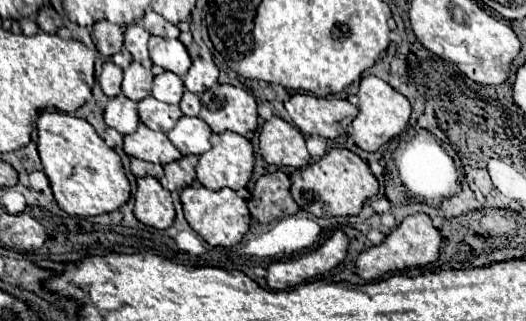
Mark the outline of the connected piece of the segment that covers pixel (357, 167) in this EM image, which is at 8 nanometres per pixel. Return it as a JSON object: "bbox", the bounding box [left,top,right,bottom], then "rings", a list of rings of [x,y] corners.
{"bbox":[291,149,379,217],"rings":[[[331,149],[319,161],[307,165],[305,169],[291,173],[291,195],[297,205],[315,217],[339,217],[339,215],[359,215],[367,199],[377,197],[379,181],[371,173],[369,165],[349,149]]]}

